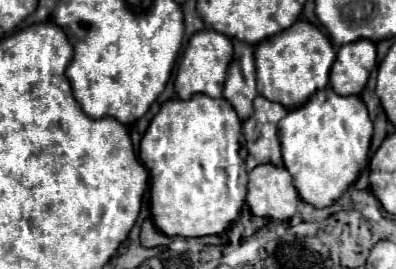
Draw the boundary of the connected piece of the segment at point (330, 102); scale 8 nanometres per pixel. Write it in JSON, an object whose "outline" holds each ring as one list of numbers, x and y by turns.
{"outline":[[325,87,303,107,289,111,277,127,283,165,293,175,293,185,297,187,299,197,315,207,329,207,335,203,369,161,373,123,367,107,357,95,341,97,331,87]]}

